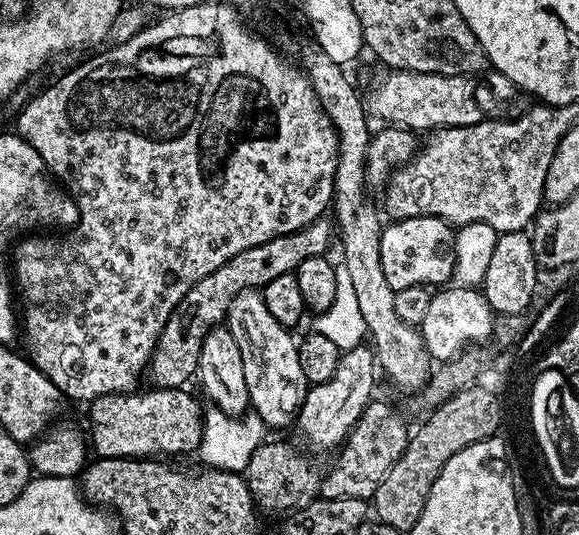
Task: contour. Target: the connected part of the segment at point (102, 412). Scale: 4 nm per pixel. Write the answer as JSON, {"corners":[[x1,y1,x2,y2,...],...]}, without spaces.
{"corners":[[164,388,164,389,148,389,148,391,132,391,130,393,109,393,108,395,98,396,94,401,89,404,90,409,90,445,96,451,96,455,101,458,124,458,124,457,137,457,139,459,148,459,157,455,166,455,162,453,190,453,197,452,201,448,203,437,203,423,205,421,204,407,201,406,199,401,190,393,187,388]]}

